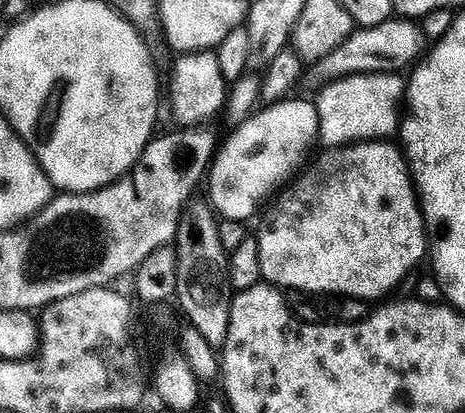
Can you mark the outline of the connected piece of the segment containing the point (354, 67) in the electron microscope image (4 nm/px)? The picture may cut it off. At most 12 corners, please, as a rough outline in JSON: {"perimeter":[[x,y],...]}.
{"perimeter":[[413,21],[347,36],[318,65],[321,81],[398,72],[419,59]]}

